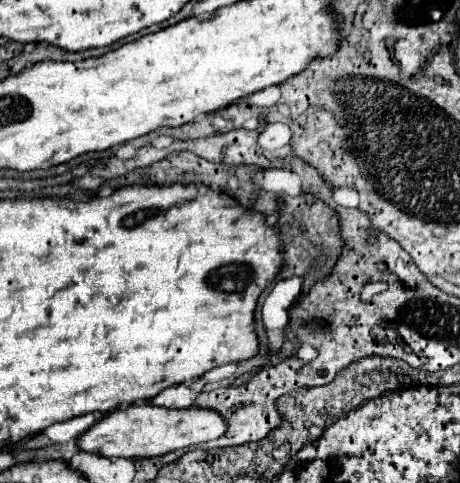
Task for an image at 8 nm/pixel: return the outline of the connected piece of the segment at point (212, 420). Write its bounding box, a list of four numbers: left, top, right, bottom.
[78,404,228,458]

